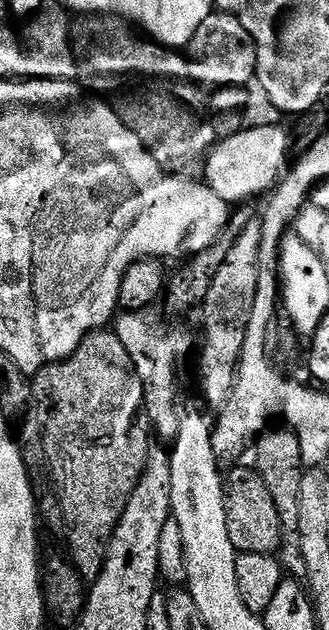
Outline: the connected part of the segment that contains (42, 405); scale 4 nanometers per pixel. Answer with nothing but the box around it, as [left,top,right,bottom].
[30,330,150,582]

